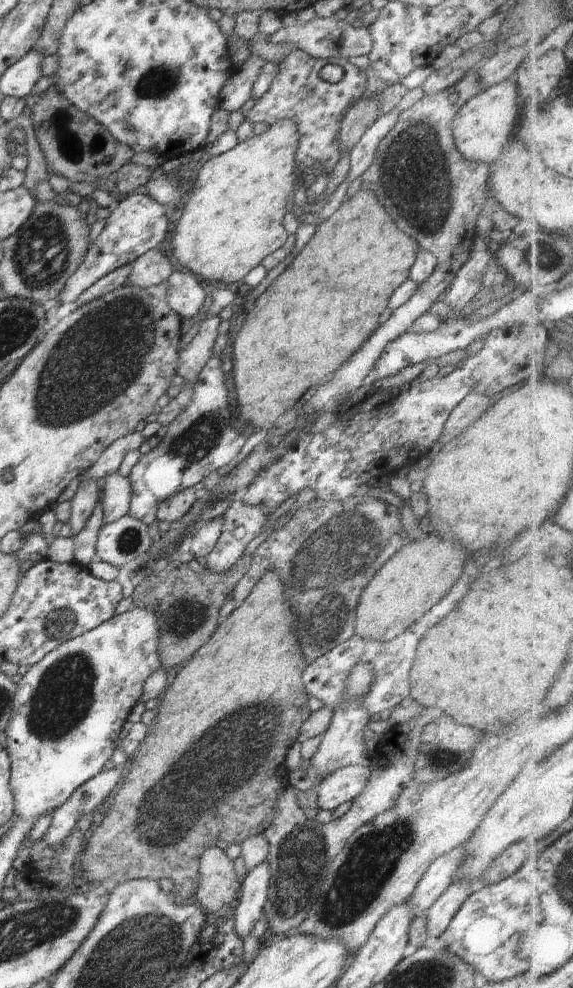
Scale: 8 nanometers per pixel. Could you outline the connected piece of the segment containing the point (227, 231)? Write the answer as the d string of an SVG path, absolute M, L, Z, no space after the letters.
M292 120L274 122L266 132L238 142L232 150L210 158L195 178L193 193L187 197L185 209L171 226L172 254L185 270L191 271L204 283L233 284L270 254L284 246L288 238L282 219L288 212L288 197L296 191L298 175L295 162L300 134Z

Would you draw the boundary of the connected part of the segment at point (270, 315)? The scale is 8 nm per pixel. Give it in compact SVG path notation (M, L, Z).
M360 189L346 204L342 203L341 207L328 219L322 221L316 227L316 234L307 242L305 246L294 260L285 268L279 276L277 276L271 285L254 300L254 309L250 312L239 312L244 326L241 327L233 344L233 376L234 388L237 394L238 410L235 415L240 425L244 426L248 423L254 428L261 427L262 430L272 430L272 424L278 416L282 416L284 412L290 408L298 406L298 400L308 392L310 388L317 389L324 381L332 376L336 370L340 370L349 358L368 340L368 337L379 327L378 318L380 314L389 306L389 300L394 291L402 282L409 278L410 268L414 264L417 252L420 248L419 244L410 236L402 234L388 212L378 204L376 196L373 192L366 189Z

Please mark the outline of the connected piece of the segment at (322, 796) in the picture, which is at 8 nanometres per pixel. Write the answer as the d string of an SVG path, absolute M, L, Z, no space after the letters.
M370 765L345 766L326 775L316 786L319 810L333 811L340 804L352 802L368 784Z

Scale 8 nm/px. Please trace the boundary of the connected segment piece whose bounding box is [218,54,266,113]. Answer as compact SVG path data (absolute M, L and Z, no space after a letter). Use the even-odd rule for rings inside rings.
M251 54L222 87L218 96L219 108L229 113L242 111L242 106L252 96L252 86L258 80L264 64L266 62L262 58Z

